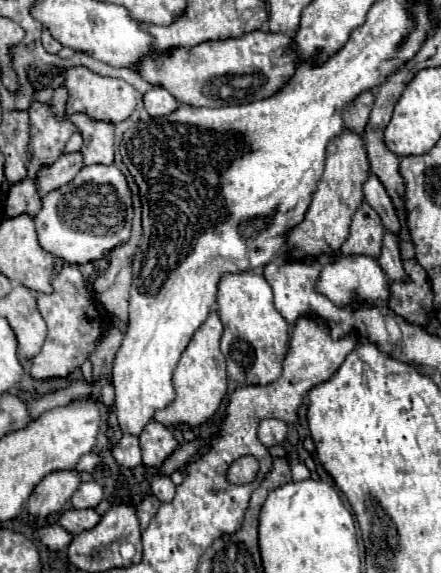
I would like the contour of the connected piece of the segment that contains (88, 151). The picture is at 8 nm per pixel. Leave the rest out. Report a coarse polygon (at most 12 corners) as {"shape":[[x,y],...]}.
{"shape":[[84,114],[70,120],[84,138],[84,164],[114,162],[114,126]]}

